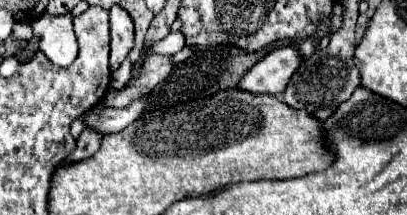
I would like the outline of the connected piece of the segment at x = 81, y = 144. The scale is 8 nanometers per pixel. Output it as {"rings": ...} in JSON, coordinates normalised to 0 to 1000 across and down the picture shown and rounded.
{"rings":[[[209,591],[209,600],[204,600],[204,619],[194,628],[194,647],[189,647],[189,693],[179,702],[179,721],[174,721],[174,730],[165,730],[165,740],[160,740],[160,758],[199,749],[199,740],[214,740],[214,730],[233,721],[233,712],[238,712],[238,693],[243,693],[243,674],[248,674],[248,619],[238,619],[233,600]]]}

